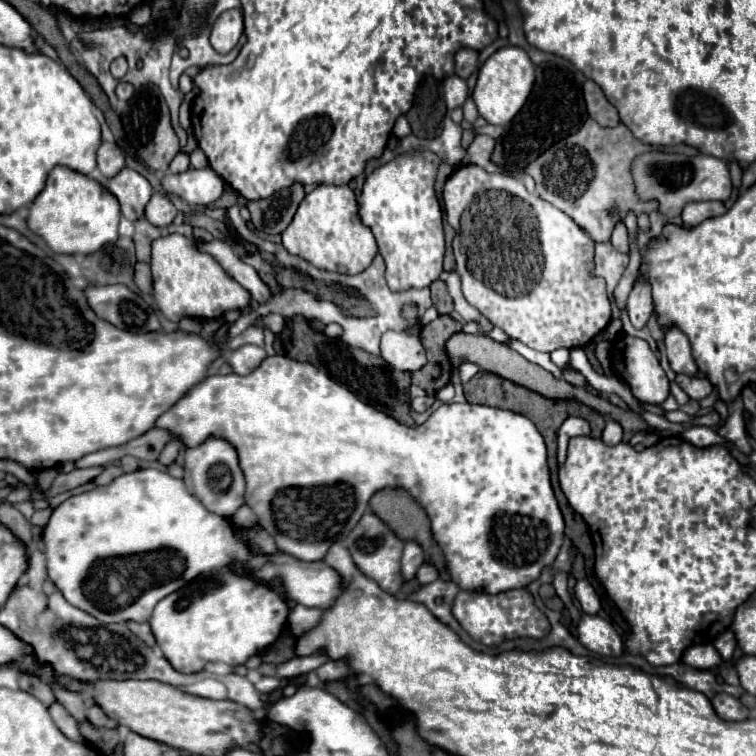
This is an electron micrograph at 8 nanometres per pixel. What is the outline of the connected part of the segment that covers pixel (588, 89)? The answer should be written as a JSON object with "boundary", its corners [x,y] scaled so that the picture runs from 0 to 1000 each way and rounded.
{"boundary":[[[776,106],[771,111],[771,124],[774,124],[776,148],[790,164],[795,164],[795,167],[816,167],[819,164],[816,143],[800,130],[798,119],[784,106]]]}

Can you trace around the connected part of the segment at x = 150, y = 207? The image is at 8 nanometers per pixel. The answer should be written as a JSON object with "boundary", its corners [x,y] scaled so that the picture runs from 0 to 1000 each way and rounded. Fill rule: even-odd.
{"boundary":[[[205,254],[192,275],[192,288],[205,299],[218,302],[229,294],[231,286],[234,286],[234,275],[229,272],[229,267],[218,257]]]}

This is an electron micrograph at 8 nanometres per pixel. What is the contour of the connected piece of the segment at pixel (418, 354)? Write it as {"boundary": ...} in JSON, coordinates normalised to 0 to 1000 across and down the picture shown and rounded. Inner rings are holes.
{"boundary":[[[538,437],[509,439],[504,447],[504,471],[525,489],[549,492],[565,481],[554,442],[544,442]]]}

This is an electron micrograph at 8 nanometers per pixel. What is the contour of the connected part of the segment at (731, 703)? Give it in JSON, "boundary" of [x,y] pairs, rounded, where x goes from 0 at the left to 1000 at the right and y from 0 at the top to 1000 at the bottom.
{"boundary":[[[951,915],[946,918],[946,923],[940,926],[946,942],[956,950],[956,952],[985,952],[991,947],[991,939],[970,921]]]}

